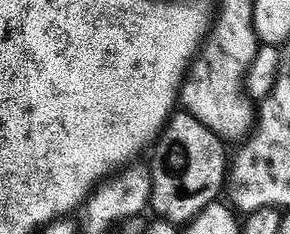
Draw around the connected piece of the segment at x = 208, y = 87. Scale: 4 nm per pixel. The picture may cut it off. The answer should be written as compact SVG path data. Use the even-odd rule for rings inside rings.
M245 26L241 32L220 32L214 36L201 47L180 89L179 103L183 111L198 118L202 126L209 128L221 140L243 141L254 128L254 100L248 93L247 83L249 68L255 62L258 49L256 30Z

